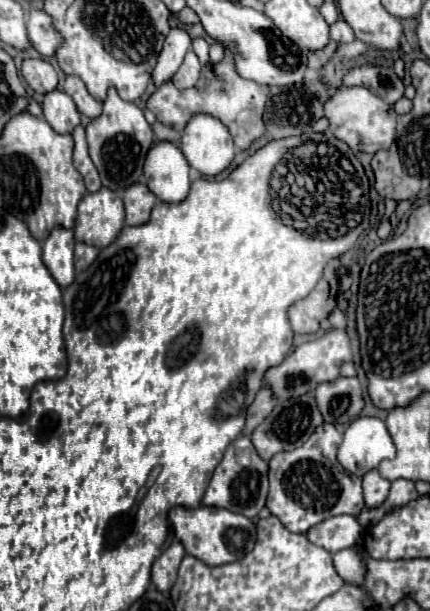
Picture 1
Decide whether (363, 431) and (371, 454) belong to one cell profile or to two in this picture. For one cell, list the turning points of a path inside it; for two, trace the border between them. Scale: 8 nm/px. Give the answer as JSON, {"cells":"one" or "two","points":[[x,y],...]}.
{"cells":"one","points":[[369,444]]}

